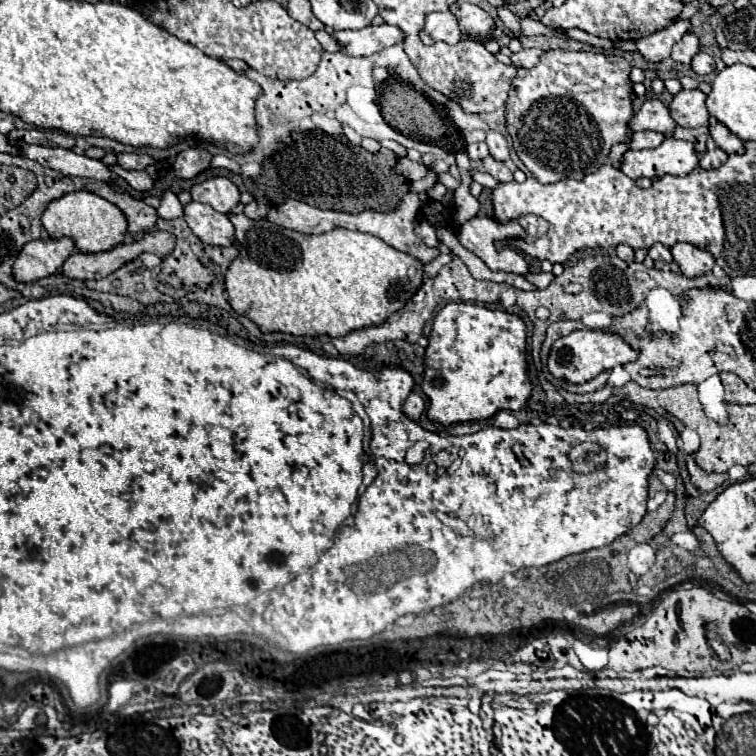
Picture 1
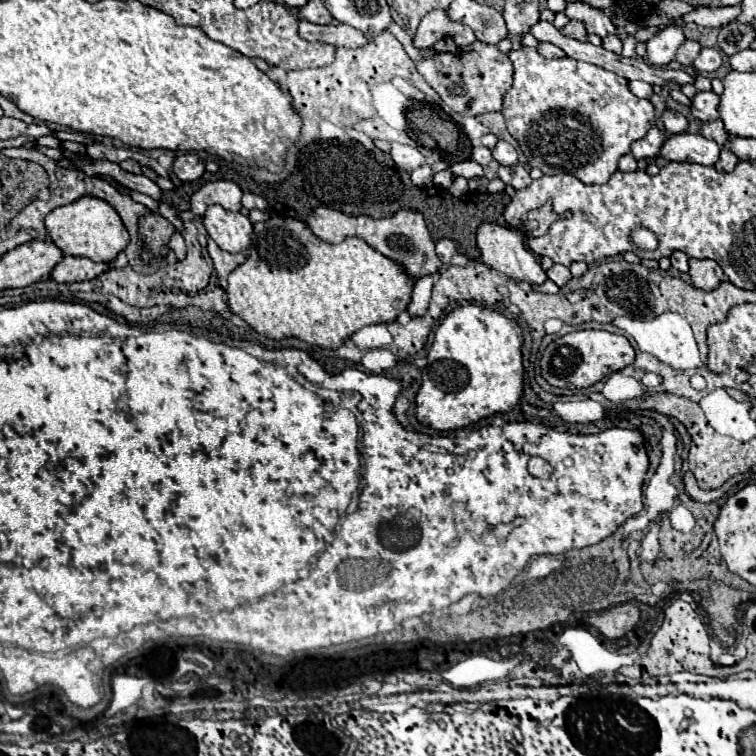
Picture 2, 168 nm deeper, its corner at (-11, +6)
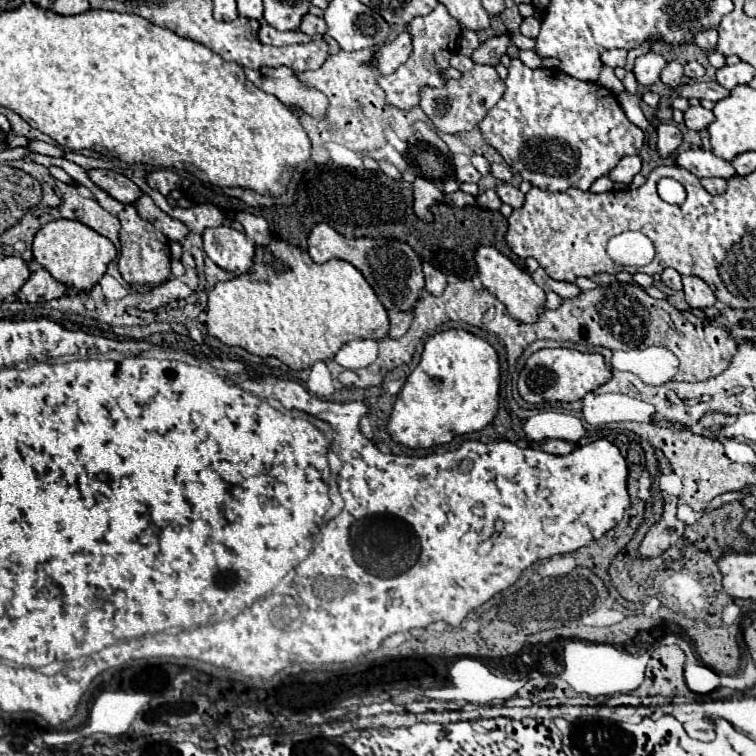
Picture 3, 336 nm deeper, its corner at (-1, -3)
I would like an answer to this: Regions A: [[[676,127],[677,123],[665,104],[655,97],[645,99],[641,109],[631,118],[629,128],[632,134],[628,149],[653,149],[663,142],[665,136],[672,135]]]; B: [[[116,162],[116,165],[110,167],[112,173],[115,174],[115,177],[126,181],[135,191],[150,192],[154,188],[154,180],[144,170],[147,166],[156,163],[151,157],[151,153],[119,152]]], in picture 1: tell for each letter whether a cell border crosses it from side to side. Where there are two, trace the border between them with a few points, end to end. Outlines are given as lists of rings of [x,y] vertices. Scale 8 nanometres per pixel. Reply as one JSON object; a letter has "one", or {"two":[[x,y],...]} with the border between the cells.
{"A":{"two":[[632,132],[648,129],[665,135]]},"B":{"two":[[116,164],[126,169],[143,170]]}}

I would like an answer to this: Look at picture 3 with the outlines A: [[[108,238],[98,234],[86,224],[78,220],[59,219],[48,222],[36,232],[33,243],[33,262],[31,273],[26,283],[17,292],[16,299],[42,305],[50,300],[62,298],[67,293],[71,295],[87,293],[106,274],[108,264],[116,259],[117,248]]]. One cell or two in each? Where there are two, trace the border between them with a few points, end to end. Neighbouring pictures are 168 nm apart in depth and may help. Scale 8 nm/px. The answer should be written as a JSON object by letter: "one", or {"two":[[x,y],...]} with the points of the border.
{"A":{"two":[[36,265],[42,266],[68,292]]}}

